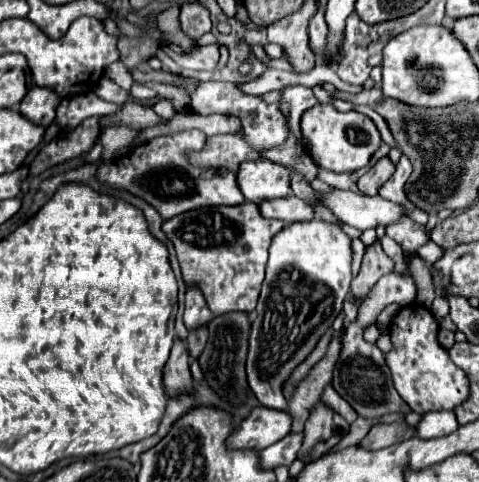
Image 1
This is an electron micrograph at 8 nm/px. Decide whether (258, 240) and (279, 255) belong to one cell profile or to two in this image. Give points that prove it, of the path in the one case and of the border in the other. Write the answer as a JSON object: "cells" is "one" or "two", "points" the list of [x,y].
{"cells":"two","points":[[251,315],[256,309],[262,282],[265,280],[265,269],[269,260],[272,238],[284,228],[285,224]]}

